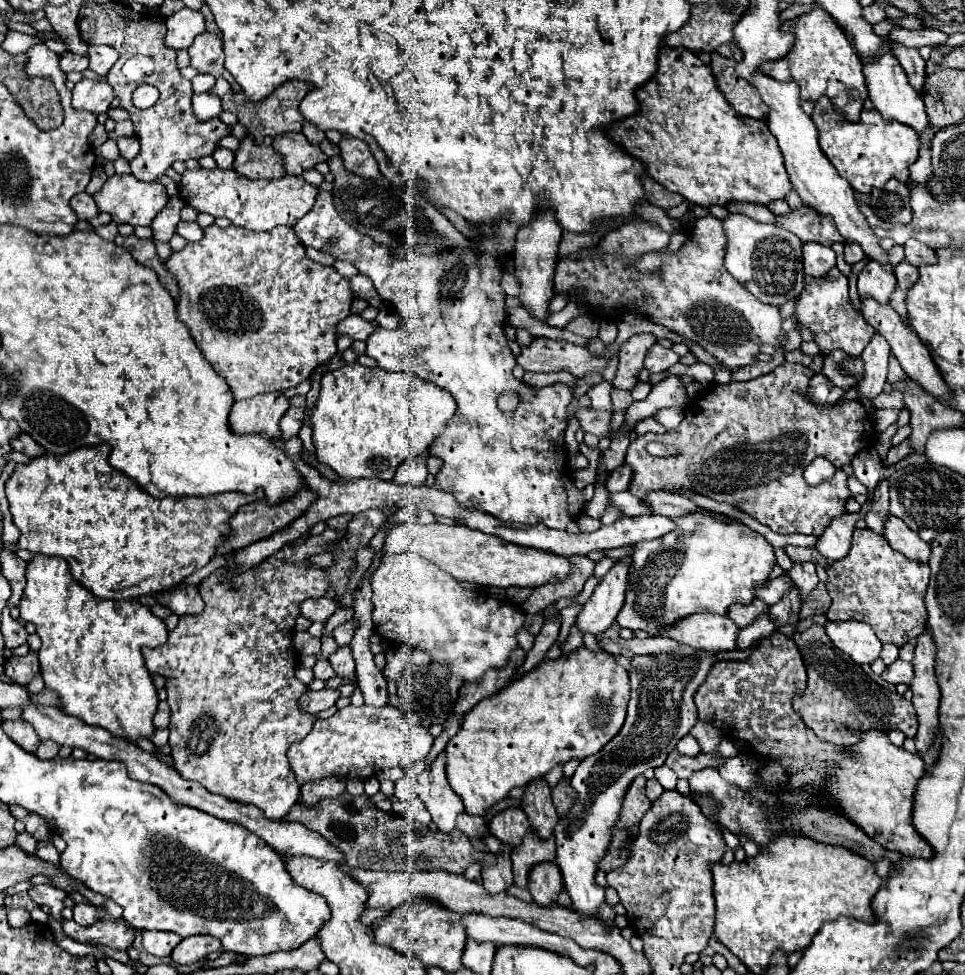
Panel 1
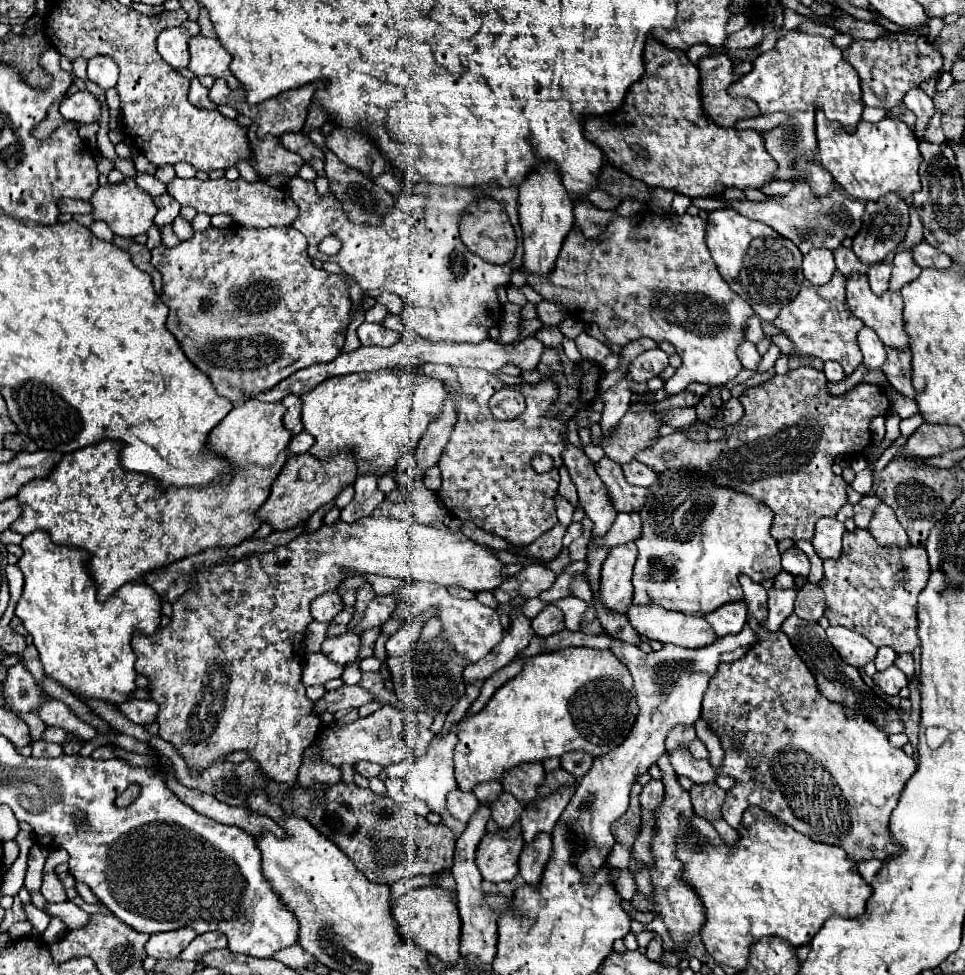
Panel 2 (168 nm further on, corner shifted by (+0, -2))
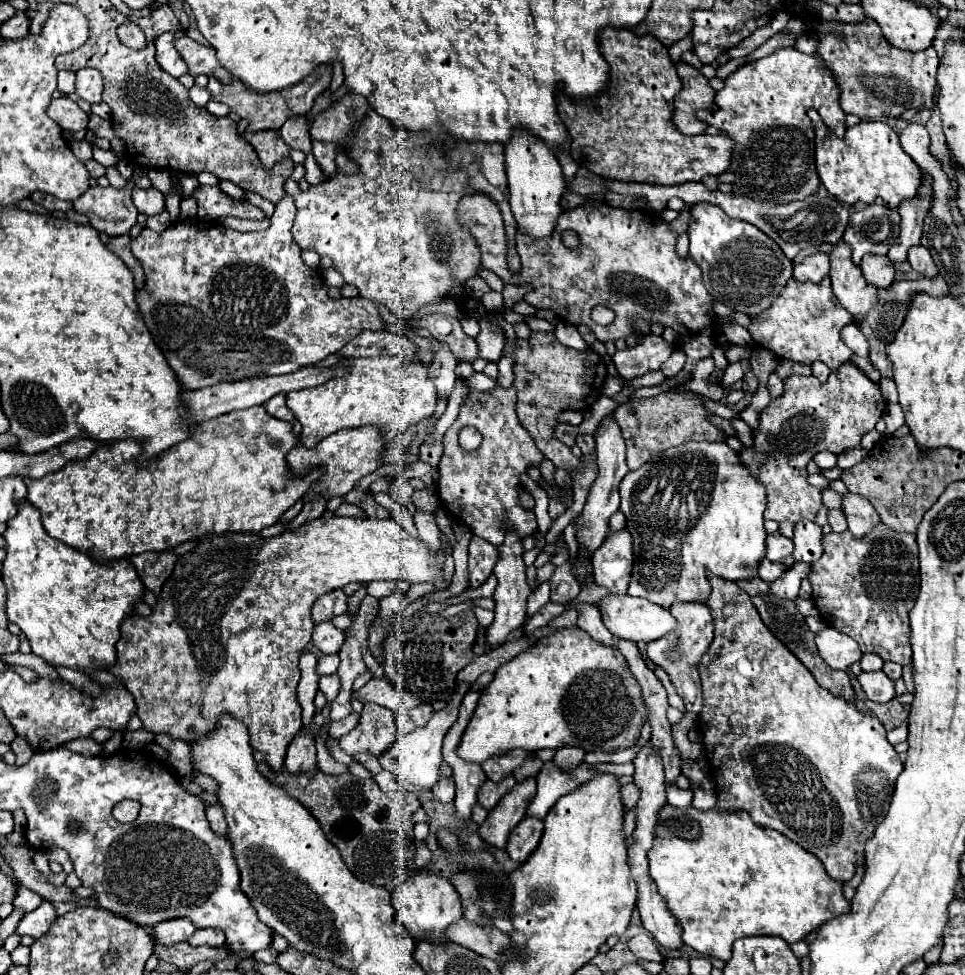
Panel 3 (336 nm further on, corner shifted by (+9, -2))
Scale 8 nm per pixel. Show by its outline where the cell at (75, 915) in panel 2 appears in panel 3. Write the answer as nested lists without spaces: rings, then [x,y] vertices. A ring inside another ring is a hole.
[[[43,900],[39,908],[35,908],[33,912],[25,914],[17,926],[17,934],[23,936],[33,936],[33,938],[39,938],[43,936],[51,926],[53,926],[53,920],[57,920],[57,910],[51,902]]]

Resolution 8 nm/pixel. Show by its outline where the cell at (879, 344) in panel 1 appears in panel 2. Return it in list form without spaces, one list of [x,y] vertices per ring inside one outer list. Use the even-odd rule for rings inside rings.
[[[864,326],[864,328],[858,332],[858,346],[860,346],[862,354],[864,354],[864,364],[866,364],[866,368],[878,370],[878,368],[884,364],[884,360],[886,360],[886,348],[884,348],[884,344],[880,342],[880,338],[876,336],[874,330],[870,330],[870,328]]]

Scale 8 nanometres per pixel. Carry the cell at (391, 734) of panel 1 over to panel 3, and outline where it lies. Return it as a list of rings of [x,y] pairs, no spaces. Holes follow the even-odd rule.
[[[365,704],[359,724],[339,738],[339,748],[345,754],[369,752],[375,758],[381,758],[397,740],[397,726],[393,710],[379,704]]]

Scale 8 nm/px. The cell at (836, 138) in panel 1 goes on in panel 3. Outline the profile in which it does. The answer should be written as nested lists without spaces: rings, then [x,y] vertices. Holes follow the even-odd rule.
[[[809,110],[807,116],[815,128],[815,160],[821,184],[839,198],[841,202],[873,202],[875,198],[883,198],[887,208],[897,208],[903,200],[911,200],[921,186],[921,170],[905,152],[901,152],[897,132],[881,122],[861,122],[853,128],[847,128],[845,138],[837,138],[821,120],[817,110]]]

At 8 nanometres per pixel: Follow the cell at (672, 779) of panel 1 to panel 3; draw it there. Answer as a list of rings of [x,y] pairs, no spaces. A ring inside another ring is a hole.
[[[547,762],[541,770],[541,776],[537,776],[537,794],[527,806],[527,818],[537,818],[543,820],[545,814],[553,808],[553,804],[559,800],[559,796],[573,792],[587,780],[591,780],[597,772],[613,773],[617,776],[633,776],[635,766],[633,762],[614,764],[614,763],[596,763],[583,764],[575,770],[563,772],[559,770],[553,762]]]

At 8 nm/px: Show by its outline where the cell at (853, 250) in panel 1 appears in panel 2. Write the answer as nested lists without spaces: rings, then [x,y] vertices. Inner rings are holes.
[[[886,194],[876,202],[866,202],[866,212],[864,212],[862,224],[866,228],[864,228],[864,232],[858,232],[854,236],[852,250],[856,252],[856,256],[860,258],[862,264],[882,262],[886,258],[886,254],[894,252],[896,246],[906,236],[906,230],[908,230],[908,204],[902,202],[896,194]]]

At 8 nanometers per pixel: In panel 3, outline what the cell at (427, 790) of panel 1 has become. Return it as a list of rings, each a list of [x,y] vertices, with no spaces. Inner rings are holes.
[[[465,686],[457,688],[453,700],[449,702],[449,706],[447,706],[445,710],[435,712],[433,718],[431,718],[425,726],[421,726],[421,728],[417,728],[415,732],[411,732],[411,734],[401,736],[401,738],[395,740],[393,748],[387,752],[387,758],[389,758],[389,760],[385,760],[385,766],[391,768],[391,772],[397,776],[397,780],[399,780],[401,784],[407,782],[407,784],[415,786],[417,790],[431,790],[431,788],[437,784],[437,780],[439,780],[439,776],[441,776],[441,774],[439,774],[439,768],[441,768],[441,764],[443,764],[441,744],[443,744],[443,738],[445,738],[447,730],[449,730],[451,724],[457,720],[459,704],[461,704],[463,694],[465,694],[467,690],[469,690],[469,688],[465,688]]]

